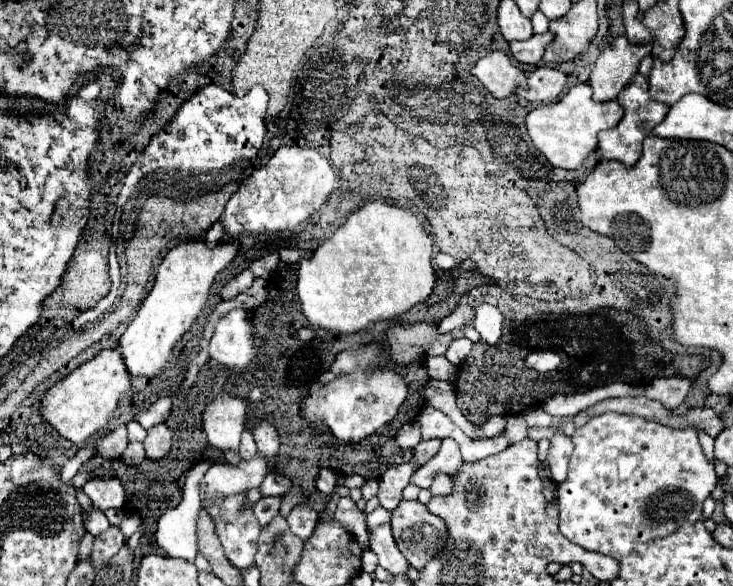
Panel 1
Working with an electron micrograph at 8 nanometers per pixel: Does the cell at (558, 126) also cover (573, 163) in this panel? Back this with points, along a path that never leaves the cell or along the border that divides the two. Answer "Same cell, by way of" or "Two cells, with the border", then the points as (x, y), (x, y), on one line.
Same cell, by way of (570, 142)

